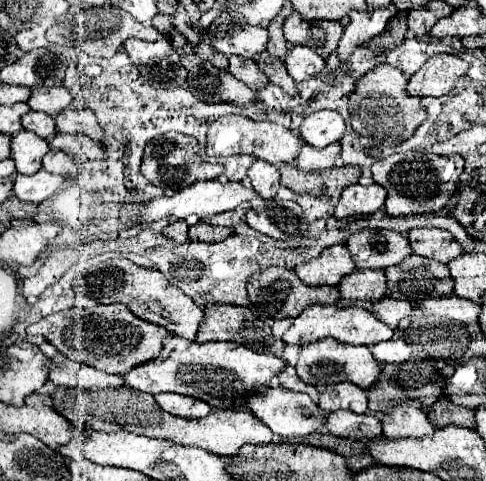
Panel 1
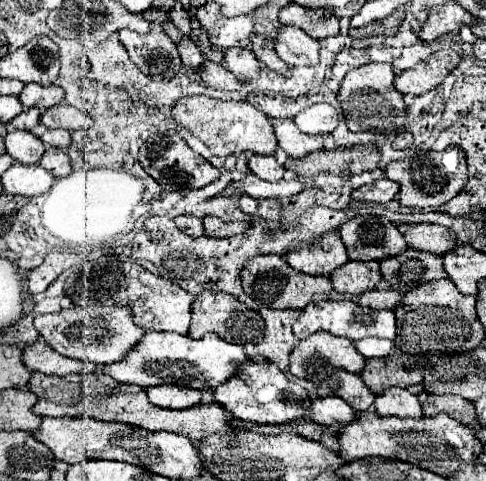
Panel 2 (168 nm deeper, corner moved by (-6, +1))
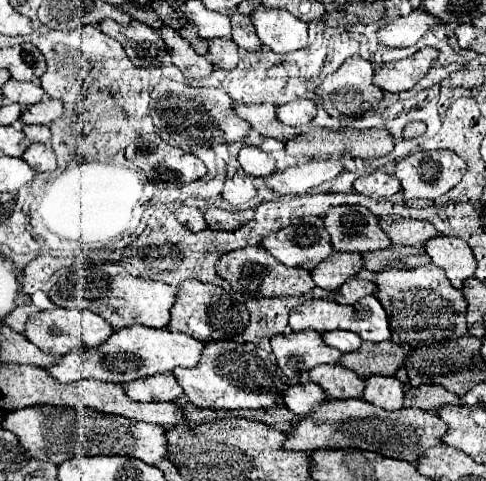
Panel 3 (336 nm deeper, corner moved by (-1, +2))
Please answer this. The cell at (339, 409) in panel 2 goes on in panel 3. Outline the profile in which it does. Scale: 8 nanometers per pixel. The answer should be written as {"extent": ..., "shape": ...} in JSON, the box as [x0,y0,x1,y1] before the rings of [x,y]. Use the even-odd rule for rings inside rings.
{"extent":[285,379,325,417],"shape":[[[307,379],[285,389],[285,407],[301,417],[313,413],[313,409],[317,409],[325,399],[325,391]]]}

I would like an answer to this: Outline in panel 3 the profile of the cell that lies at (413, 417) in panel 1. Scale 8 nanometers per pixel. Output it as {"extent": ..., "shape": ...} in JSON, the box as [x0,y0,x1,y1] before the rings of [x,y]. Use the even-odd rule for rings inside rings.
{"extent":[363,375,403,411],"shape":[[[371,375],[365,379],[363,399],[389,411],[397,411],[403,407],[403,383],[397,377]]]}

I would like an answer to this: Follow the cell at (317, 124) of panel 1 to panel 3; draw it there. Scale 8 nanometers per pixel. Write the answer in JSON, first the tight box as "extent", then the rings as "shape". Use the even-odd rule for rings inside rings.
{"extent":[277,99,317,127],"shape":[[[295,99],[291,103],[285,103],[277,107],[277,117],[285,125],[291,127],[305,127],[315,119],[317,113],[317,103],[311,99]]]}

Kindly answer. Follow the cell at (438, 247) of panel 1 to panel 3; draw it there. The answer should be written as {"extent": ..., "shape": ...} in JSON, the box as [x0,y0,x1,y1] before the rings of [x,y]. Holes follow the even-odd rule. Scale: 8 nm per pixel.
{"extent":[379,217,439,245],"shape":[[[381,217],[379,225],[393,245],[425,245],[429,239],[439,235],[433,223],[407,217]]]}

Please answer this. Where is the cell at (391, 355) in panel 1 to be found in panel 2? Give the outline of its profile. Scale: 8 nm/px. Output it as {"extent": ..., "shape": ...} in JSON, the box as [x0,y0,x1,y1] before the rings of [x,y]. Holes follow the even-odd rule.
{"extent":[352,338,394,358],"shape":[[[364,338],[364,340],[354,340],[352,346],[356,348],[358,354],[364,358],[384,358],[394,350],[394,344],[390,340],[382,338]]]}

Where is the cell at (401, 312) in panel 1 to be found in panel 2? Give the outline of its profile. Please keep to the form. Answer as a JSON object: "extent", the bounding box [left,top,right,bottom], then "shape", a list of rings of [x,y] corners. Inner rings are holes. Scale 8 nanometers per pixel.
{"extent":[354,290,400,310],"shape":[[[368,290],[354,298],[360,306],[368,306],[374,310],[390,308],[394,310],[400,304],[400,292],[398,290]]]}

